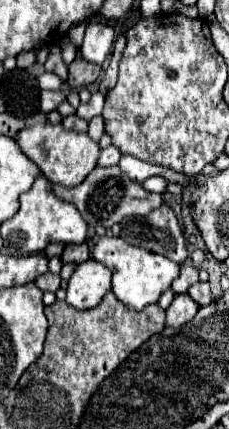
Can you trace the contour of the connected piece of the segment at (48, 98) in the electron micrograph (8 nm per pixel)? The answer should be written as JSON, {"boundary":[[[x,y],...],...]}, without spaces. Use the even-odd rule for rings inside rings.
{"boundary":[[[40,91],[40,109],[44,113],[54,111],[62,103],[64,95],[60,91]]]}

